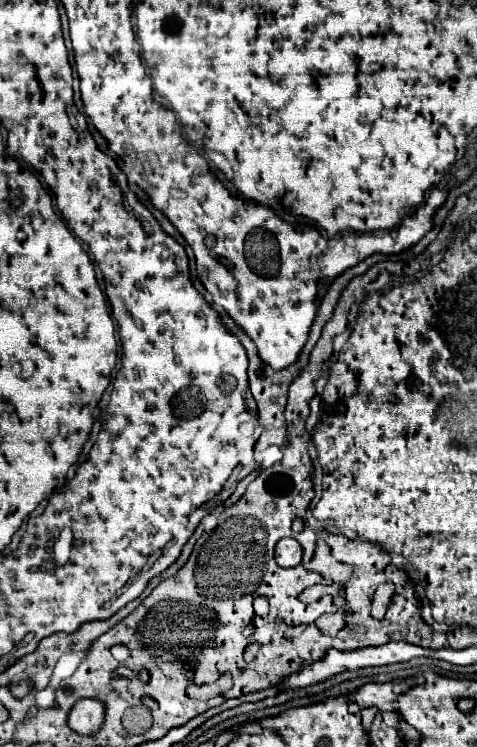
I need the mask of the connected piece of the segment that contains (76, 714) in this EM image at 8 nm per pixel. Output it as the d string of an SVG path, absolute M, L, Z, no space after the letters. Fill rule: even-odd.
M80 699L70 711L68 721L74 731L98 731L102 723L102 705L96 699Z

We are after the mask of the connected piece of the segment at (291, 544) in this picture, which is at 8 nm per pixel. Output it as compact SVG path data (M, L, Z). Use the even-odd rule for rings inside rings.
M280 539L276 545L276 563L280 567L296 567L302 561L302 547L296 539Z

